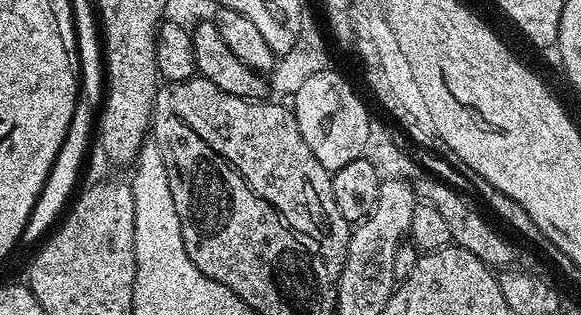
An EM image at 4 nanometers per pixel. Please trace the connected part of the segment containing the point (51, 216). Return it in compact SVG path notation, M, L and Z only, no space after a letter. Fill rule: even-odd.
M77 51L80 63L80 74L78 80L78 91L75 105L75 114L71 119L71 125L67 131L67 139L63 141L63 146L59 149L59 155L49 172L47 183L44 184L43 191L40 192L39 199L36 200L24 231L21 232L21 241L26 243L40 242L44 235L56 224L56 221L66 210L70 199L74 196L73 189L77 183L83 157L87 153L91 133L95 131L97 114L104 102L104 62L103 51ZM89 57L89 59L87 59ZM95 57L95 59L91 59Z

